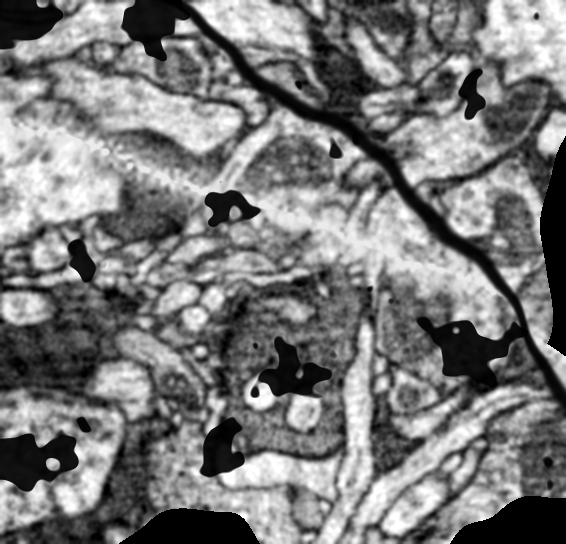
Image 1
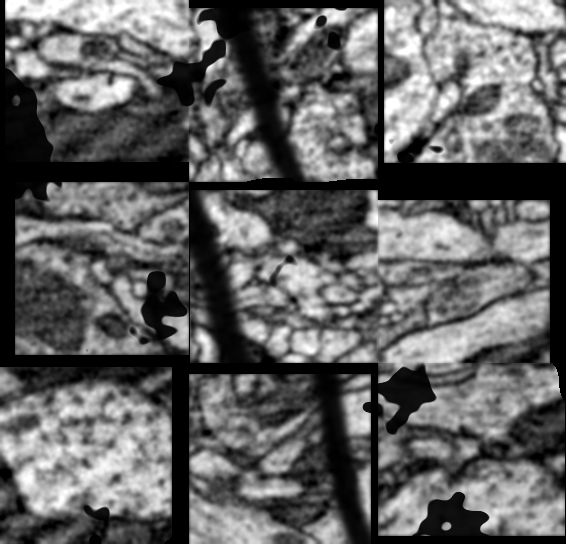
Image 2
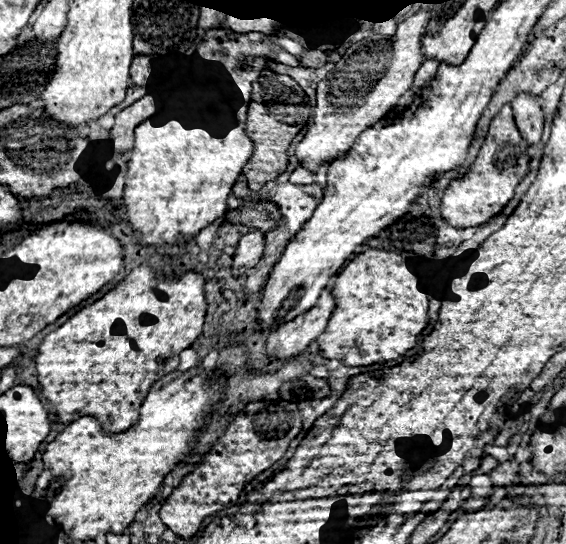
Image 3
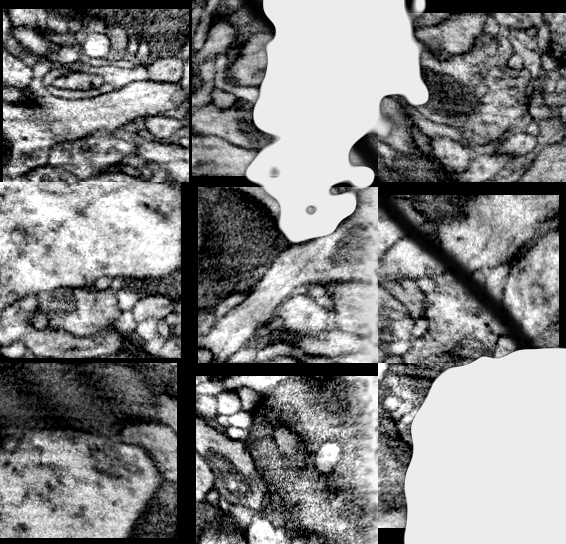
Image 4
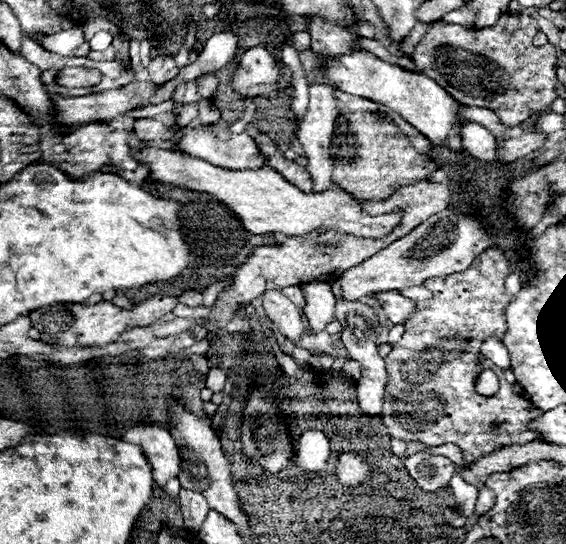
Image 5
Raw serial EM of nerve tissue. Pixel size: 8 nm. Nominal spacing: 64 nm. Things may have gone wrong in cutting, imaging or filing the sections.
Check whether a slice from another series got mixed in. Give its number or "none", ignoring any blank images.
3

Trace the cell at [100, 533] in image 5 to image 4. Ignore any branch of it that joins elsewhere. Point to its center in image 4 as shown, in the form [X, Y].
[53, 498]

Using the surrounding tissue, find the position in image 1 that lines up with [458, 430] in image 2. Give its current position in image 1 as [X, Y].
[16, 71]

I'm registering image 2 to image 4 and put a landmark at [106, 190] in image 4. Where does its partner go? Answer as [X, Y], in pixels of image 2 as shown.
[419, 502]

